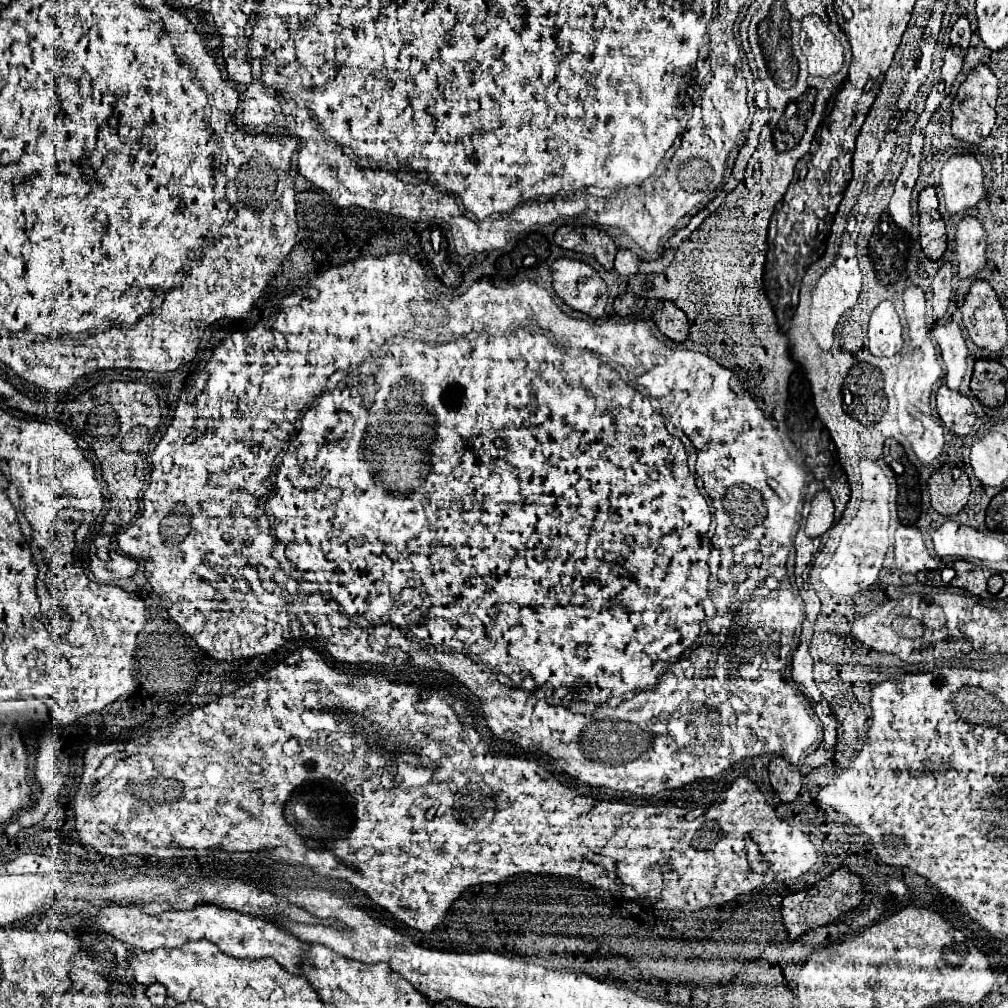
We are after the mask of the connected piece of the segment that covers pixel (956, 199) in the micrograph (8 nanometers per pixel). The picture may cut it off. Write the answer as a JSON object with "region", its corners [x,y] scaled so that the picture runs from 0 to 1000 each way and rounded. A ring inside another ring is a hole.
{"region":[[[965,154],[943,156],[934,170],[934,186],[941,211],[967,205],[977,195],[975,168],[971,160]]]}

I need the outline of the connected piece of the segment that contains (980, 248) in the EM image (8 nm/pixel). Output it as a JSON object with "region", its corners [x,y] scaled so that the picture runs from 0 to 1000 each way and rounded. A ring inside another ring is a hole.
{"region":[[[959,215],[949,223],[951,275],[969,273],[979,263],[979,233],[971,217]]]}

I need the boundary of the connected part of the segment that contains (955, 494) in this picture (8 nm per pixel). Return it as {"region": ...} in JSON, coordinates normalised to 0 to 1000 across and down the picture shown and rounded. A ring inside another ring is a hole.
{"region":[[[934,461],[922,473],[924,503],[934,511],[949,511],[961,495],[963,481],[957,467],[945,461]]]}

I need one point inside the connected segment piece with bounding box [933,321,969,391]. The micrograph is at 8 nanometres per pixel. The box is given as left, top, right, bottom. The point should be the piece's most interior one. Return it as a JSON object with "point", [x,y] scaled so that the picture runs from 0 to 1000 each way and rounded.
{"point":[945,346]}

